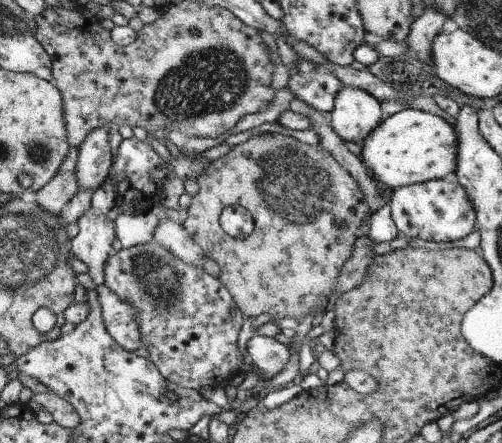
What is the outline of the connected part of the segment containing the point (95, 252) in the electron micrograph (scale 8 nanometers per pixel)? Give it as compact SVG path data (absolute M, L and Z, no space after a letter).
M88 209L76 221L77 234L70 239L70 251L87 267L87 273L99 286L105 283L104 265L114 253L114 239L117 238L115 221L106 214L94 215Z

